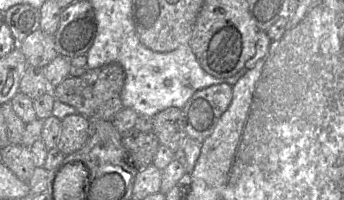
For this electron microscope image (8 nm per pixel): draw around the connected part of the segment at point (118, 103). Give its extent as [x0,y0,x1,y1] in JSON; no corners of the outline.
[51,63,126,121]

